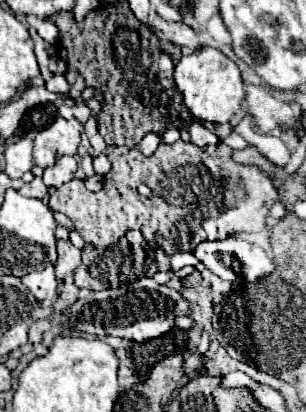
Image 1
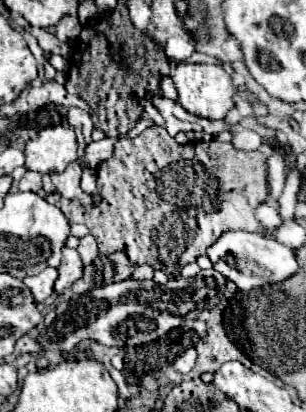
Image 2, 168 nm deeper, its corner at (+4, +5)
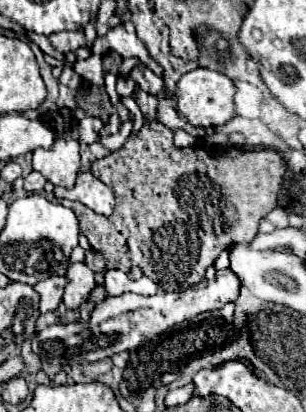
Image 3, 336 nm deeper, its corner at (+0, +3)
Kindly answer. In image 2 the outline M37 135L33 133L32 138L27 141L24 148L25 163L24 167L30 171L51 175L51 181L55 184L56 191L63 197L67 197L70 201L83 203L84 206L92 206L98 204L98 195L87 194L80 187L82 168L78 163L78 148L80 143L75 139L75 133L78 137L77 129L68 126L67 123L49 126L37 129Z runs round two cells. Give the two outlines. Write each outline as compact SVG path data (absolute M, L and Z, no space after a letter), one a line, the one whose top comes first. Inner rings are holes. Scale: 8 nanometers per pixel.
M63 123L45 127L45 129L37 129L37 132L37 135L33 133L32 138L27 141L27 145L24 148L26 159L24 167L26 167L27 170L50 174L64 171L69 163L78 162L79 158L77 155L80 143L77 143L77 139L75 139L75 133L78 137L77 129L68 126L67 123Z
M78 162L67 165L64 171L50 173L51 181L55 184L56 191L70 201L83 203L84 206L98 204L98 195L87 194L80 187L82 168Z

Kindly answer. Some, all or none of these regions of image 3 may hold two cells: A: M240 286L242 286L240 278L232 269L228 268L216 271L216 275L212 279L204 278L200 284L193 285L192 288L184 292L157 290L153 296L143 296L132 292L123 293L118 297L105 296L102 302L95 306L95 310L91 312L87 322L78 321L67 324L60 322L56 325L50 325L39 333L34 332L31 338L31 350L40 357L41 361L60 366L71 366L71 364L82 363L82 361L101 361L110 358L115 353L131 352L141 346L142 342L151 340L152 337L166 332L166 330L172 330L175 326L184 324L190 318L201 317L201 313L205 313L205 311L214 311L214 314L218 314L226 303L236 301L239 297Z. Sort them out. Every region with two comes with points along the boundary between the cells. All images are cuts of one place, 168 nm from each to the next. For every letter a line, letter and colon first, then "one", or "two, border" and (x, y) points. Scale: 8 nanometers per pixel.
A: one

